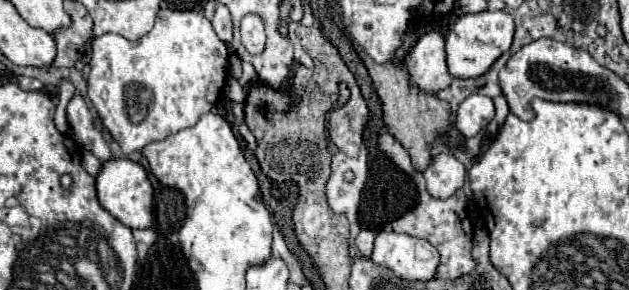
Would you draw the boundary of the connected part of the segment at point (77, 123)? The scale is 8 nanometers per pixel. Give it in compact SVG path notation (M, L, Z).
M74 95L66 107L66 119L68 125L74 131L74 141L76 145L84 147L84 151L90 151L92 155L96 155L100 161L108 161L112 157L108 143L104 141L102 133L94 127L94 119L92 113L84 101L82 95Z

